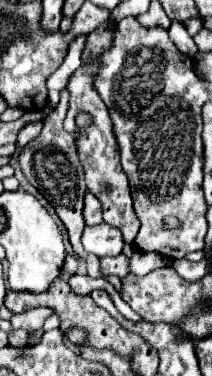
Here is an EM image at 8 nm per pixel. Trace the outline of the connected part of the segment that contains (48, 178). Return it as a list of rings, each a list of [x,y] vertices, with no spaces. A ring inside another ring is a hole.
[[[62,90],[60,92],[60,104],[52,110],[52,114],[44,120],[44,128],[40,132],[40,136],[30,142],[22,154],[18,156],[18,162],[20,162],[20,168],[26,176],[26,180],[30,184],[34,184],[38,188],[38,192],[54,206],[56,214],[60,216],[60,220],[64,222],[68,234],[70,234],[70,244],[74,248],[74,254],[84,260],[86,264],[86,272],[88,276],[92,278],[104,278],[108,280],[116,290],[120,290],[120,278],[118,276],[104,276],[102,274],[102,268],[100,268],[100,258],[84,252],[84,246],[80,242],[80,236],[82,236],[82,230],[86,226],[84,222],[84,216],[82,216],[82,208],[84,208],[84,194],[86,194],[86,184],[84,184],[84,168],[80,164],[80,158],[78,158],[78,150],[76,150],[76,138],[78,134],[72,134],[72,132],[66,132],[64,130],[64,118],[66,118],[66,112],[68,112],[68,90]]]

